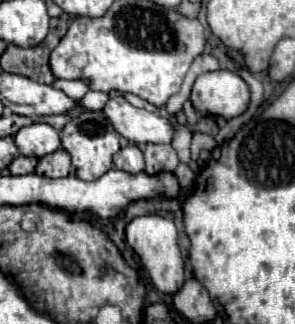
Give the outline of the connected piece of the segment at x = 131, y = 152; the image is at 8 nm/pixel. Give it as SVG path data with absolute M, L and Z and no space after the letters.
M129 144L127 148L121 148L113 156L113 164L115 164L115 168L119 168L119 170L123 170L127 174L139 174L139 172L145 170L143 152L135 144Z

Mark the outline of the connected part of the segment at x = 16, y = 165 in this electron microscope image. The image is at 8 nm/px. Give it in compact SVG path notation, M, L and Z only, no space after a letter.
M17 156L17 158L9 164L9 172L11 172L13 176L19 176L19 174L31 174L31 172L35 172L35 166L37 166L37 158Z

